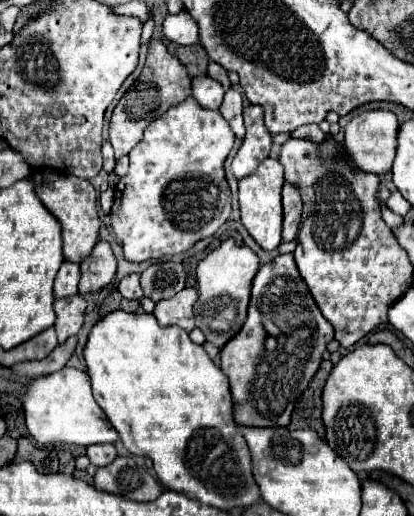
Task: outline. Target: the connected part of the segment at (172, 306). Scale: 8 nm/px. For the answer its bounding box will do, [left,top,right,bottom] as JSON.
[154,287,198,331]

